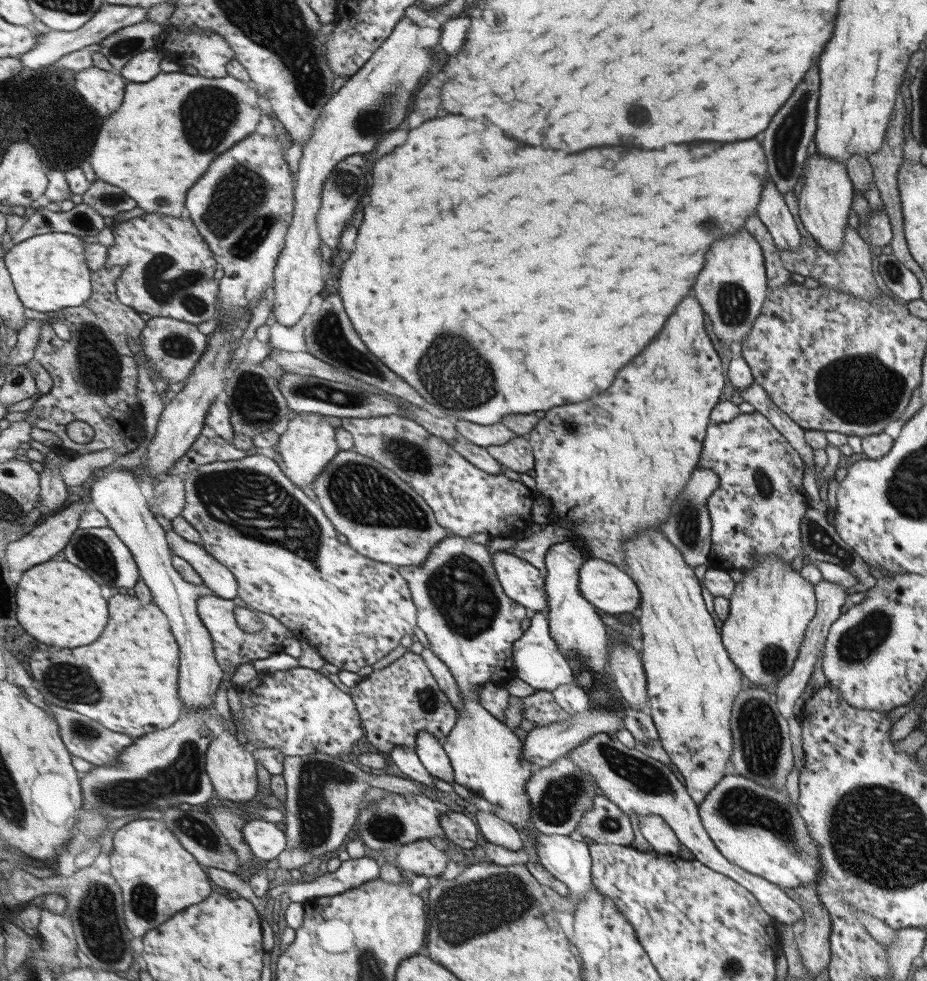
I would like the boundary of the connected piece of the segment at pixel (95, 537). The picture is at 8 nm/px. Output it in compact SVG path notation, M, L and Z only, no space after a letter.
M80 527L66 547L65 557L78 566L82 564L82 568L84 568L85 562L86 570L90 570L90 574L94 574L94 578L98 578L98 582L120 588L120 592L132 591L143 578L139 562L132 552L131 546L126 544L112 527L89 529Z

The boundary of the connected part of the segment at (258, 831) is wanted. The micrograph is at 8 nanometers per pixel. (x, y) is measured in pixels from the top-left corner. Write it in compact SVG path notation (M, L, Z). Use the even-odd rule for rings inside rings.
M251 820L244 827L244 832L247 843L258 859L276 860L289 845L287 832L268 820Z

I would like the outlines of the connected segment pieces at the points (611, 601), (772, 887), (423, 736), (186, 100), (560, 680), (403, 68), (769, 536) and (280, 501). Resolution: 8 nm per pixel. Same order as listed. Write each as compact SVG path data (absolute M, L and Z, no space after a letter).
M600 558L587 559L580 567L579 589L601 614L624 615L641 605L641 594L634 579L620 566Z
M614 733L593 734L589 741L574 749L568 757L580 770L589 774L602 789L604 796L617 803L627 815L640 818L647 814L657 814L665 819L673 827L681 843L694 854L696 860L744 886L758 899L766 911L778 919L778 922L792 925L802 920L802 908L794 898L782 891L780 886L769 882L769 879L762 878L761 875L742 870L742 867L737 867L730 862L717 849L717 845L709 837L701 821L700 806L694 802L689 792L686 792L684 784L676 778L676 774L668 768L666 763L658 762L658 759L650 758L649 755L642 754L637 749L626 747L624 743L617 740Z
M422 732L416 737L415 751L420 755L426 770L444 782L454 783L456 772L446 754L444 744L433 734Z
M182 70L159 74L150 82L130 82L122 112L106 120L96 150L90 157L98 178L124 188L146 213L160 212L176 217L189 214L186 206L188 192L210 170L218 154L222 156L258 130L262 122L259 93L250 88L249 83L232 75L208 78Z
M536 611L532 614L531 627L517 642L514 642L512 651L509 668L513 677L533 686L537 691L552 692L559 686L575 683L568 661L551 638L549 621L543 611Z
M406 16L397 22L392 36L381 44L364 68L342 81L335 97L318 117L312 141L303 148L297 177L297 210L288 233L287 247L277 267L274 294L270 298L276 320L286 326L305 323L308 308L326 288L324 276L327 274L329 251L319 225L322 190L326 182L346 158L371 152L388 132L404 122L422 76L428 74L430 66L434 66L435 52L420 52L424 46L418 44L419 30L420 26Z
M740 413L728 422L708 425L700 466L718 475L718 488L708 497L711 518L711 568L730 571L752 567L751 554L777 556L792 563L800 556L800 520L806 512L802 488L804 466L799 452L765 415Z
M254 454L246 458L233 461L218 461L196 470L191 470L182 475L182 482L187 484L188 506L184 509L184 515L202 534L205 540L205 547L222 564L230 567L241 583L241 598L253 609L265 612L278 618L297 638L308 640L329 663L337 666L339 670L358 673L364 666L372 666L384 656L390 654L394 648L398 648L400 640L404 636L412 638L412 632L416 628L416 604L412 604L412 589L408 580L404 580L396 568L390 568L390 564L375 561L362 555L349 542L340 540L340 532L325 511L320 502L312 501L312 498L299 487L293 479L285 473L281 463L277 459L269 458L261 454Z

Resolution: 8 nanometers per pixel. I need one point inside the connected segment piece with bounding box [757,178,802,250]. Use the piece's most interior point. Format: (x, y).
(773, 212)

